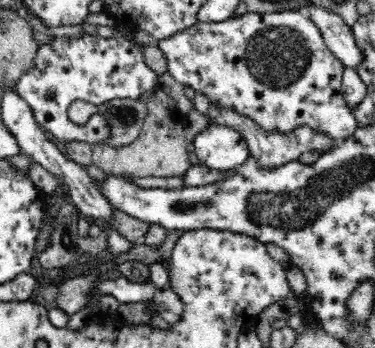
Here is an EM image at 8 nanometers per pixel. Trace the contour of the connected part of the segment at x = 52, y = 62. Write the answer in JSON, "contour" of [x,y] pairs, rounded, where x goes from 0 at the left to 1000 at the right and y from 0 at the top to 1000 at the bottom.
{"contour":[[[232,101],[197,112],[163,112],[141,106],[147,115],[136,126],[104,126],[88,190],[48,230],[43,241],[45,270],[69,290],[85,310],[93,351],[123,376],[155,414],[189,408],[229,408],[237,414],[264,411],[296,397],[296,359],[288,356],[280,325],[261,319],[248,328],[227,356],[195,356],[179,339],[179,310],[200,287],[221,287],[261,305],[285,299],[296,284],[360,284],[371,282],[384,264],[419,253],[421,216],[387,181],[387,167],[376,138],[355,118],[333,112],[331,103],[304,101],[291,109],[267,101]]]}

